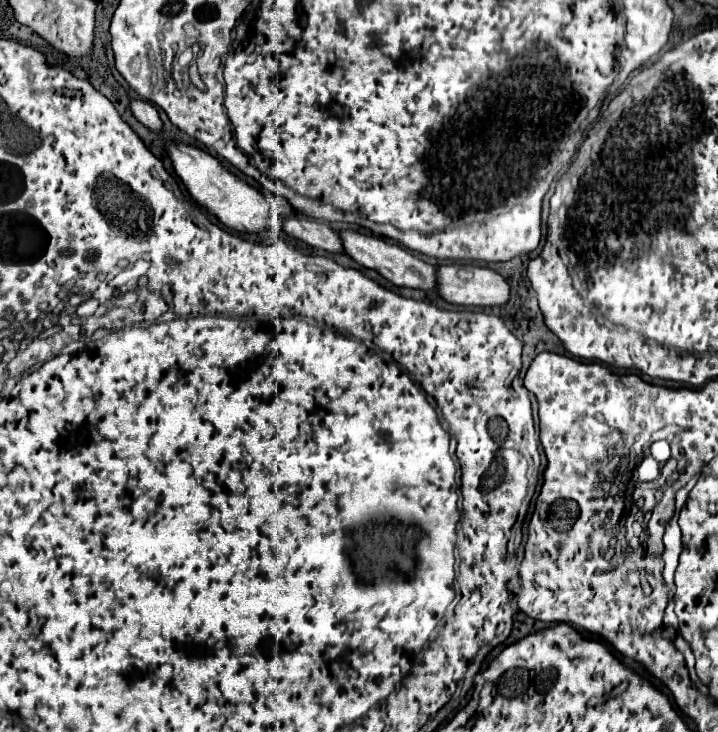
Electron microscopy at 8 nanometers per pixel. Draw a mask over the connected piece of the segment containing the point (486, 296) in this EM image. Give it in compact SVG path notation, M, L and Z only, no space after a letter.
M438 266L438 294L456 306L504 306L510 300L508 282L482 266Z

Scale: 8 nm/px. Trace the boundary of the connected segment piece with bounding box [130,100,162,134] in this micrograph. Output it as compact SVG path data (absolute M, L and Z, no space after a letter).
M132 100L132 112L134 112L134 116L136 116L136 120L140 122L140 124L144 124L148 130L152 130L152 132L162 132L162 120L160 120L160 116L158 116L158 112L156 112L156 108L150 104L150 102L144 102L144 100Z

